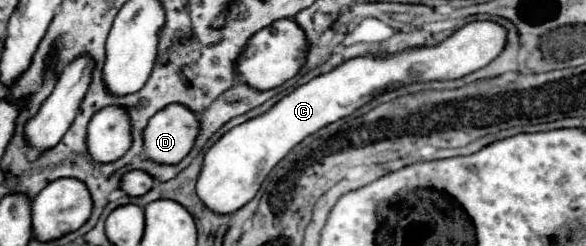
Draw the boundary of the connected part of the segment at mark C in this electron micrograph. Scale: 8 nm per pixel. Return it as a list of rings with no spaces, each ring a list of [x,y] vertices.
[[[472,21],[454,31],[444,41],[430,47],[412,47],[386,57],[348,59],[336,69],[318,75],[306,85],[294,89],[268,113],[224,133],[204,155],[202,169],[196,181],[196,193],[212,213],[230,215],[244,207],[250,199],[254,199],[262,181],[274,169],[274,165],[308,135],[342,117],[352,115],[384,91],[392,91],[410,83],[460,79],[472,71],[478,71],[486,67],[494,57],[498,57],[504,45],[504,27],[494,21]]]

